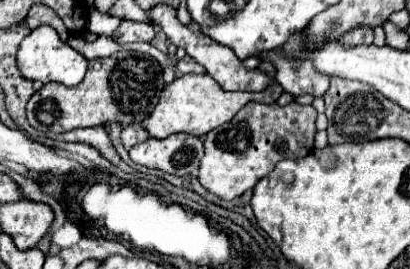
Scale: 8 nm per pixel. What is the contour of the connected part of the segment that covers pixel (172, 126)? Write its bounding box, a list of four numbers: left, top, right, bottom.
[143,62,283,138]

